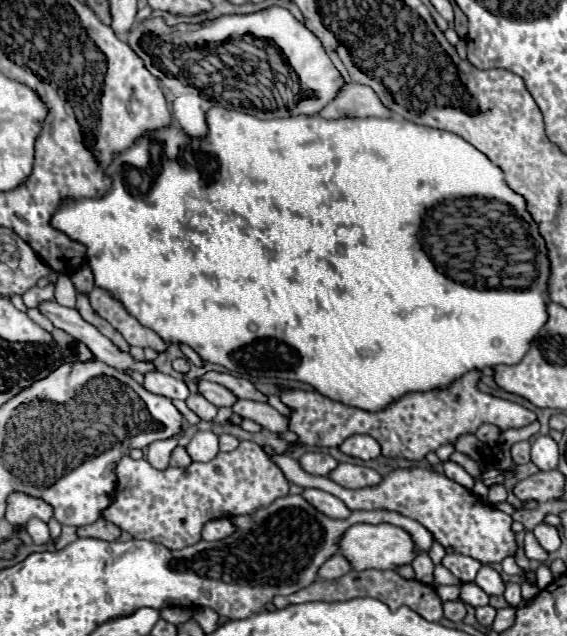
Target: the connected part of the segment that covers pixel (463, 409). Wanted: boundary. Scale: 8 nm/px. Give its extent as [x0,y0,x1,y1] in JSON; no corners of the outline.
[279,372,535,460]

